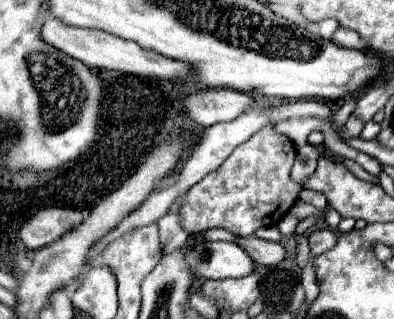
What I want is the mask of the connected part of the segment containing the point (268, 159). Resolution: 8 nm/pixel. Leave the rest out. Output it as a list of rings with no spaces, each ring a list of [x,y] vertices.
[[[272,126],[262,128],[248,142],[240,144],[228,160],[198,184],[194,184],[180,208],[182,222],[190,234],[210,228],[224,228],[236,236],[250,236],[262,226],[274,226],[296,202],[300,184],[290,180],[290,168],[294,162],[294,144],[274,132]]]

